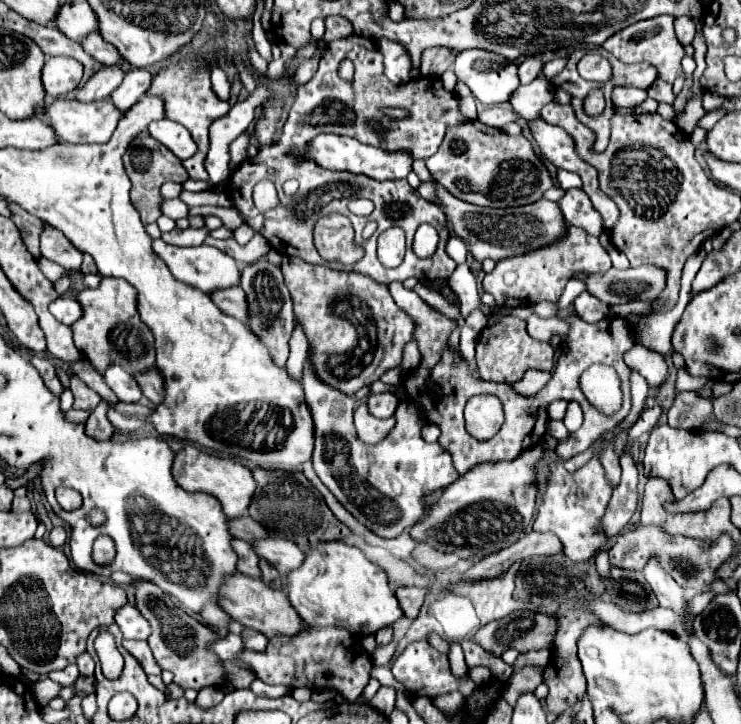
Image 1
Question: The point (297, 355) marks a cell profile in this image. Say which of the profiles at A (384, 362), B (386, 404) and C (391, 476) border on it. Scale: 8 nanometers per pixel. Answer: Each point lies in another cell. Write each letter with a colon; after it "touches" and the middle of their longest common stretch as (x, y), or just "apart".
A: touches (305, 338)
B: apart
C: touches (302, 370)

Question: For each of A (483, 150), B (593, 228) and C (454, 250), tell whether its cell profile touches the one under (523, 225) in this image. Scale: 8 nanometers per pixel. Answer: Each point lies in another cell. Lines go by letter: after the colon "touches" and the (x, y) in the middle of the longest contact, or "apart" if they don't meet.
A: touches (468, 201)
B: touches (561, 212)
C: touches (461, 239)

